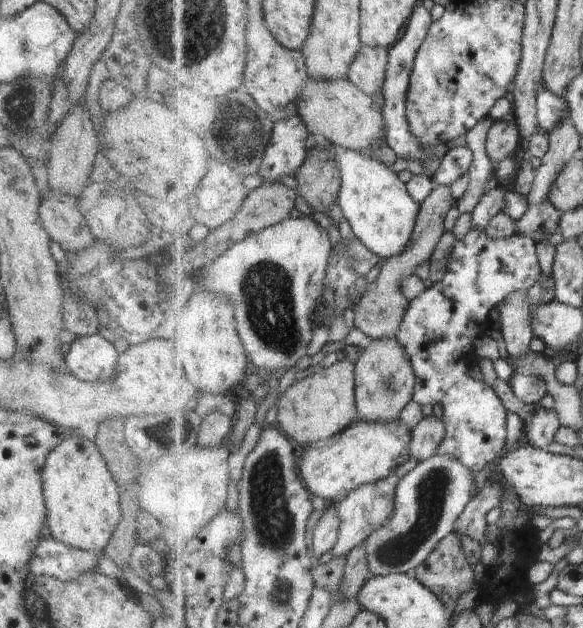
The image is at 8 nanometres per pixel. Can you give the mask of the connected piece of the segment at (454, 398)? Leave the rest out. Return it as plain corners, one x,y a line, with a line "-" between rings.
473,224
473,228
465,238
454,242
448,259
448,273
444,279
421,294
417,300
411,301
403,326
398,332
399,342
410,356
418,375
414,401
420,406
442,405
444,408
443,420
447,424
447,436
443,440
439,454
455,456
459,458
459,462
463,462
465,466
469,466
477,473
483,471
487,464
496,465
505,453
505,444
509,438
507,420
509,420
510,411
507,410
501,396
497,394
497,390
489,386
486,380
476,380
469,375
471,365
478,360
474,342
483,332
482,323
487,322
493,310
499,307
501,302
519,290
525,290
529,295
533,286
537,286
537,282
543,276
538,254
538,243
528,236
516,233
505,240
495,240
485,230

